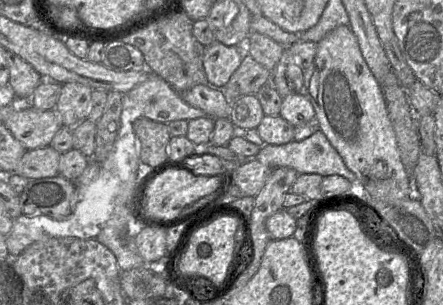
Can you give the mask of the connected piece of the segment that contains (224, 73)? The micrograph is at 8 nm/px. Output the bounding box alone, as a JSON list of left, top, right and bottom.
[203,41,243,89]

